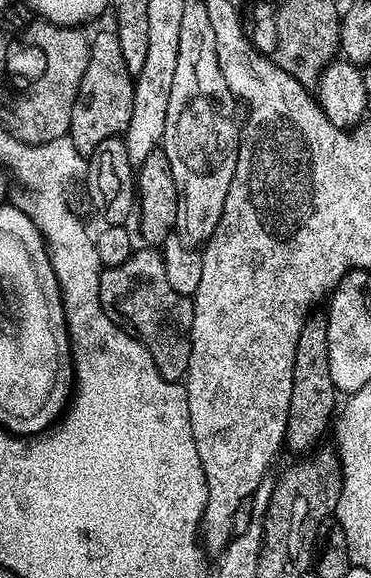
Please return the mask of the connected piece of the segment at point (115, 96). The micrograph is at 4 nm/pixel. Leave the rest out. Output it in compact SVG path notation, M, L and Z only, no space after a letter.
M107 28L96 38L90 39L89 68L81 76L81 88L73 104L73 120L69 137L77 144L77 152L91 155L104 140L118 138L126 131L133 116L133 96L135 95L135 78L125 64L125 55L121 53L121 40L117 40L114 29Z

